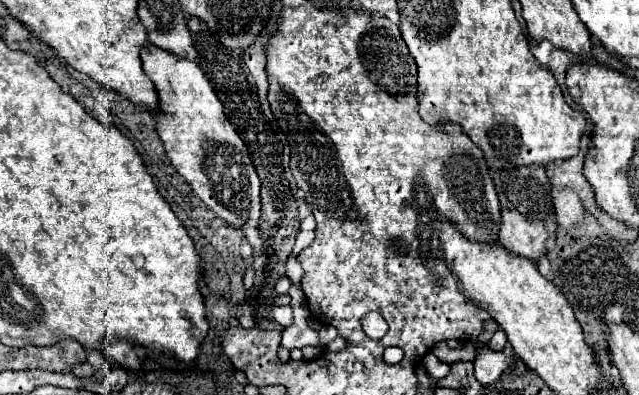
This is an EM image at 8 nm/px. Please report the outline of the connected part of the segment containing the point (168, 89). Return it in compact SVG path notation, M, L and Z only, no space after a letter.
M154 45L142 49L142 69L158 91L160 111L156 113L156 127L170 163L216 217L242 229L252 245L260 245L260 179L244 141L226 119L224 105L202 69L194 61L180 59Z

